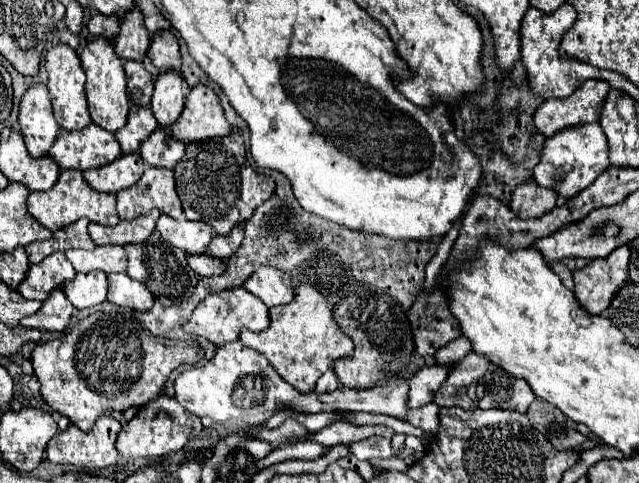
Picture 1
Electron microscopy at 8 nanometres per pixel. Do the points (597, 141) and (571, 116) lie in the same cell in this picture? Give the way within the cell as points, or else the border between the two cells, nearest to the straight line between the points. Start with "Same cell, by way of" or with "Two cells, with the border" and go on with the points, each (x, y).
Two cells, with the border (546, 138), (561, 133), (561, 130), (565, 130), (565, 128), (592, 124), (599, 121)

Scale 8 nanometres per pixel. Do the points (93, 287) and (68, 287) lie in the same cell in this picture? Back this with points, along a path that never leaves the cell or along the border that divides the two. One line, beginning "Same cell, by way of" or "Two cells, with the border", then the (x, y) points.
Same cell, by way of (81, 287)

